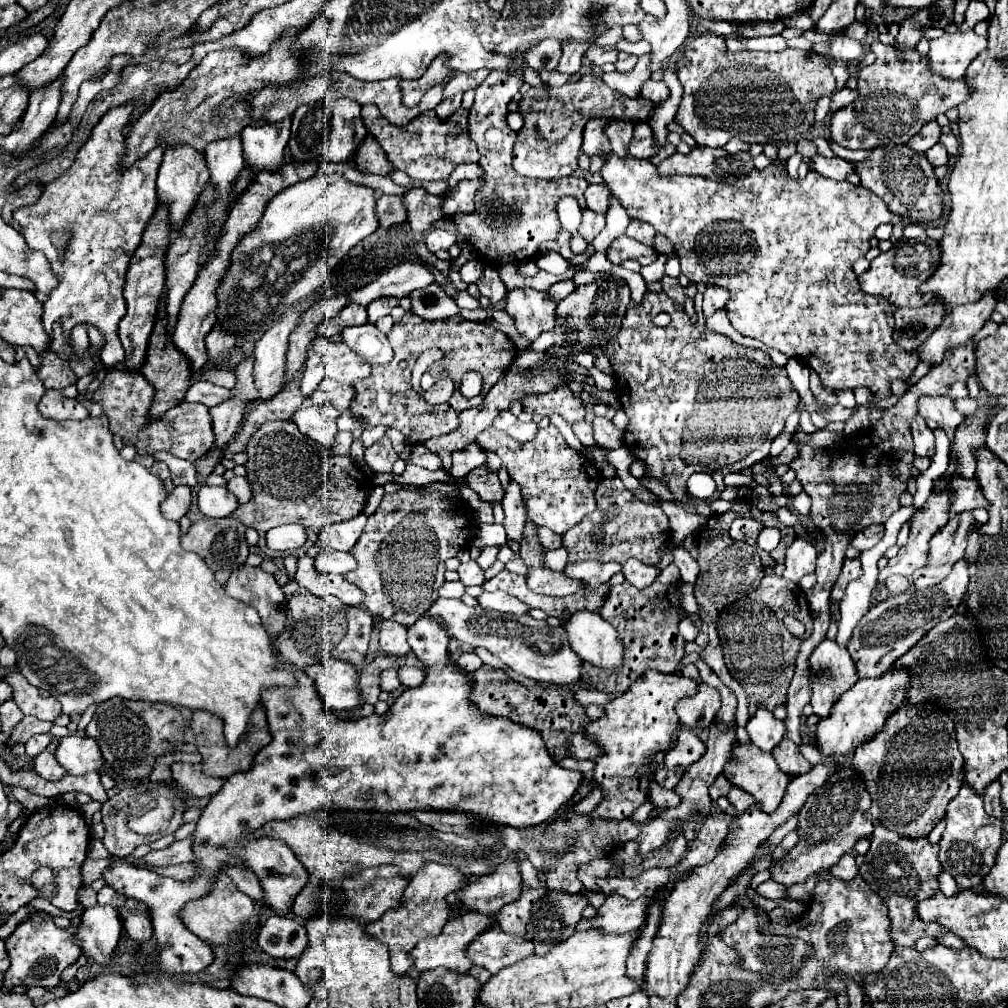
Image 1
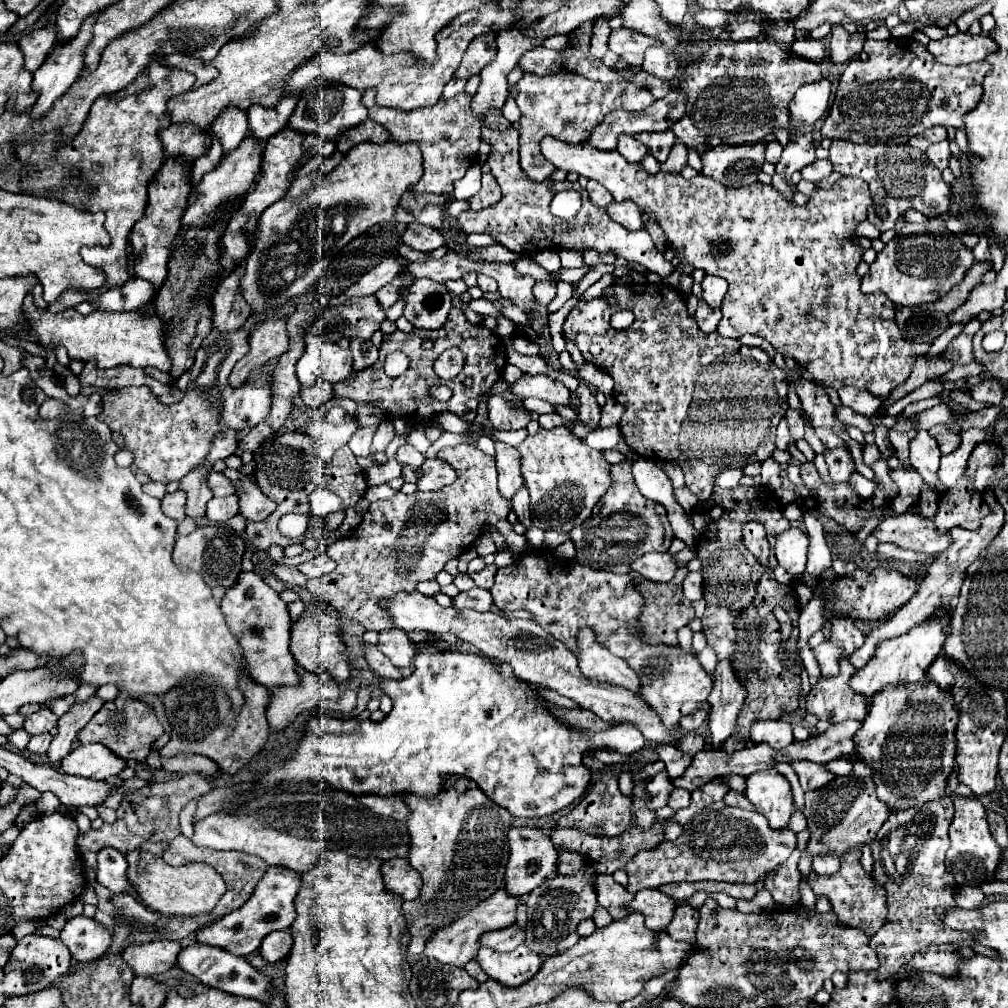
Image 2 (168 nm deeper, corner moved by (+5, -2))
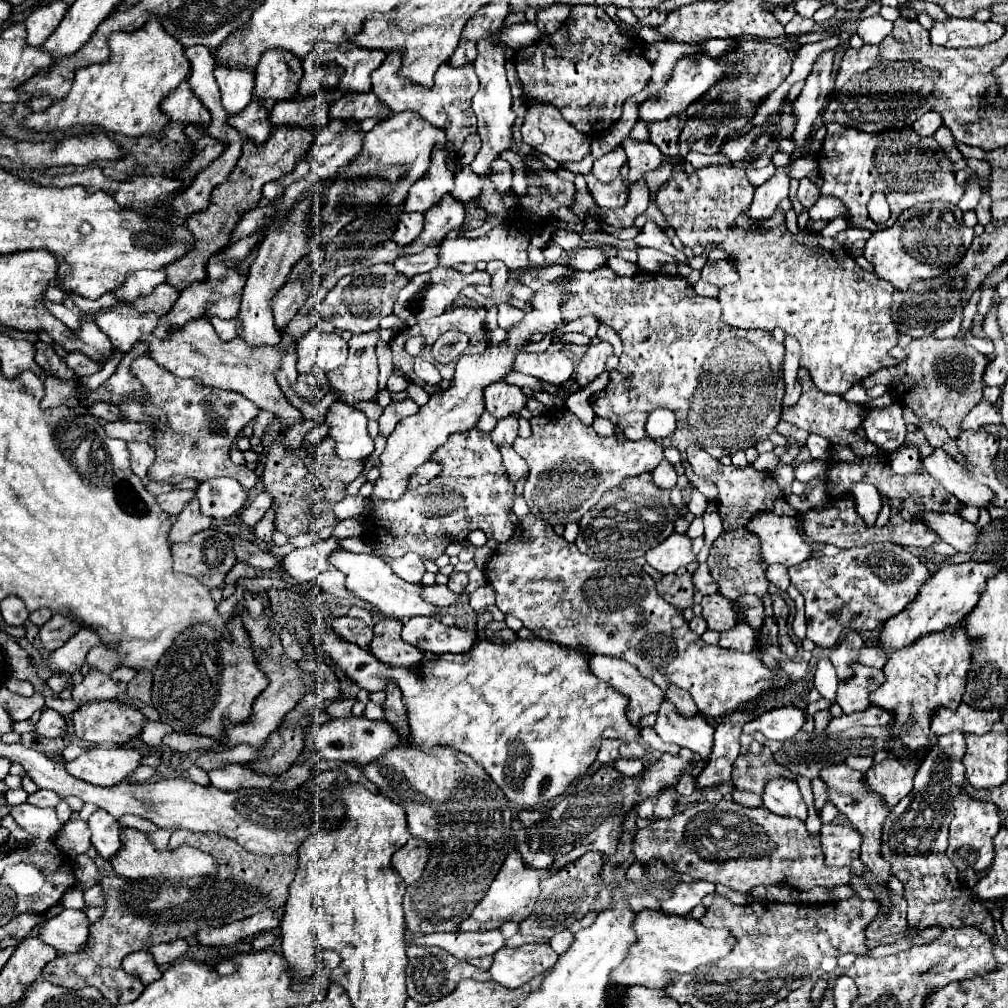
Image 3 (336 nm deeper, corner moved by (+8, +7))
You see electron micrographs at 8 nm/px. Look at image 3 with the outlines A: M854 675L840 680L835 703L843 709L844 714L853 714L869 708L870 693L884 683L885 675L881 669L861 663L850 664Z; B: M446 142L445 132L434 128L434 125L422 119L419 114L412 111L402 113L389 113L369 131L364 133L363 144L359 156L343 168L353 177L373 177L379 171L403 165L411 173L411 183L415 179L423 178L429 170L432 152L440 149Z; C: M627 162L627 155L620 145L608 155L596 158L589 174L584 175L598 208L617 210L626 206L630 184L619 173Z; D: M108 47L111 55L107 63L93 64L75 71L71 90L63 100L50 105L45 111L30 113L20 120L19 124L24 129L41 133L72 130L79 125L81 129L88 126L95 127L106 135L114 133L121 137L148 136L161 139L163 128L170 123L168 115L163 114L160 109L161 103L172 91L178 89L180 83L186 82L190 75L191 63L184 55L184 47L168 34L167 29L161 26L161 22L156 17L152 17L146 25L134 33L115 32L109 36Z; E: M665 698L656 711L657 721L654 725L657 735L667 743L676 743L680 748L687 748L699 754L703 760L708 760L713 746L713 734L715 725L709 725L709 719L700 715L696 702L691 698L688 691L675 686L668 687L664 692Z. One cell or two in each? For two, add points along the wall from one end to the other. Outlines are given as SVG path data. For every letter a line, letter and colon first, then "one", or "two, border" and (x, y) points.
A: one
B: one
C: two, border (590, 173), (603, 182), (609, 182), (618, 177)
D: one
E: two, border (665, 698), (685, 716), (693, 716), (698, 713)

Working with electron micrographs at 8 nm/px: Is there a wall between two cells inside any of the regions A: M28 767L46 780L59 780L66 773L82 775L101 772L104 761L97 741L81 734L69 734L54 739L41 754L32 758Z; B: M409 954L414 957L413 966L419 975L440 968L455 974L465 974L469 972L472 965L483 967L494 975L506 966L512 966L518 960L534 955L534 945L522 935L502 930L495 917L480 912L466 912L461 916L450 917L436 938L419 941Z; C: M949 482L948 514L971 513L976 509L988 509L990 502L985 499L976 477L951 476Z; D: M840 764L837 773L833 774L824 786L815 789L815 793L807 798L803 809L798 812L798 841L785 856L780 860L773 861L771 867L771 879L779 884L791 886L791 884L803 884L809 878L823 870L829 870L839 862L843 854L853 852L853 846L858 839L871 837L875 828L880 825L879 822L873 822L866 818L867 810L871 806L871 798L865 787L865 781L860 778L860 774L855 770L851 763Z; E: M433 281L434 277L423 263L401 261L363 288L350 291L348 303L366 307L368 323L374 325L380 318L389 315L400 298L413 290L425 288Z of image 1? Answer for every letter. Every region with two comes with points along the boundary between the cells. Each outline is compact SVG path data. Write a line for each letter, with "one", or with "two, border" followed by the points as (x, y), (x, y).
A: two, border (58, 739), (53, 754), (55, 760), (66, 772)
B: two, border (495, 920), (466, 946), (465, 955), (472, 964)
C: one
D: one
E: two, border (398, 299), (394, 296), (379, 297), (366, 307)

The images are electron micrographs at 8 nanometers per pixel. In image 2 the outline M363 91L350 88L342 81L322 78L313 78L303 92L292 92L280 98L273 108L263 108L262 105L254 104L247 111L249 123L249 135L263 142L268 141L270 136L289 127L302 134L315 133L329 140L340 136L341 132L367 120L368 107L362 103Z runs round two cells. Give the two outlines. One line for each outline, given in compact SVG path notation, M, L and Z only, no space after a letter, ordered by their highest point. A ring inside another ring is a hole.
M322 76L313 78L306 90L301 92L301 97L292 116L290 116L287 127L302 134L315 133L336 141L341 132L367 120L368 107L362 103L362 96L363 91L350 88L342 84L342 81L322 78Z
M301 92L285 94L273 108L263 108L262 105L254 104L247 111L249 123L249 135L263 142L268 141L270 136L286 128L296 109L296 104L301 97Z

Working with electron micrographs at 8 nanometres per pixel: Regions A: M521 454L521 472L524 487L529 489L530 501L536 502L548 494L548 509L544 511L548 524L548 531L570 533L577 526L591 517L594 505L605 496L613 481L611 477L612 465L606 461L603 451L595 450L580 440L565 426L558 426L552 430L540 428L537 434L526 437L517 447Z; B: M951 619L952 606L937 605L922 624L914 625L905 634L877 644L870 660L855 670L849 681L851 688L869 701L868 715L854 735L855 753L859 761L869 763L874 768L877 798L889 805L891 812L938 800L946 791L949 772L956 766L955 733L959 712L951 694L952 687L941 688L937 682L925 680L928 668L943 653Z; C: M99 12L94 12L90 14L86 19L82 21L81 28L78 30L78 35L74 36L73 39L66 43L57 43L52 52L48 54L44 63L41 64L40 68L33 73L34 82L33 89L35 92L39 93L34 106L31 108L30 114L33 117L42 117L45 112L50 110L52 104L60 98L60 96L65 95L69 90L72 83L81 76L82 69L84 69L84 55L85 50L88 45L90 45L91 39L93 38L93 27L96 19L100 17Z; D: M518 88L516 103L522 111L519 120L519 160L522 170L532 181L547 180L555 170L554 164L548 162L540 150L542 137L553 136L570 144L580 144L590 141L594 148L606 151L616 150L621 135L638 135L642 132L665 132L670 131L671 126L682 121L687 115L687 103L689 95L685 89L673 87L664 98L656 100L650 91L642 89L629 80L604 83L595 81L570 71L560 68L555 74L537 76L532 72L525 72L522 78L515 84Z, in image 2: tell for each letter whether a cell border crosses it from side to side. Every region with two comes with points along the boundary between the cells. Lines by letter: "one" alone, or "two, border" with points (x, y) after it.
A: one
B: two, border (924, 680), (888, 683), (879, 688), (871, 696), (870, 701)
C: one
D: two, border (654, 98), (644, 109), (638, 112), (622, 108), (612, 110), (589, 134), (589, 140)

